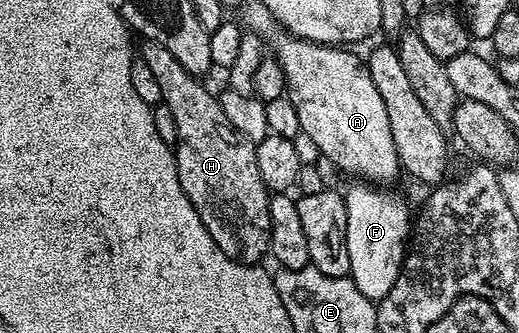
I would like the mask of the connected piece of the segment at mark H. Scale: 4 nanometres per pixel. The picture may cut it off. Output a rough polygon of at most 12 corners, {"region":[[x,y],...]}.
{"region":[[161,45],[141,57],[177,121],[177,177],[221,253],[258,264],[255,144]]}

